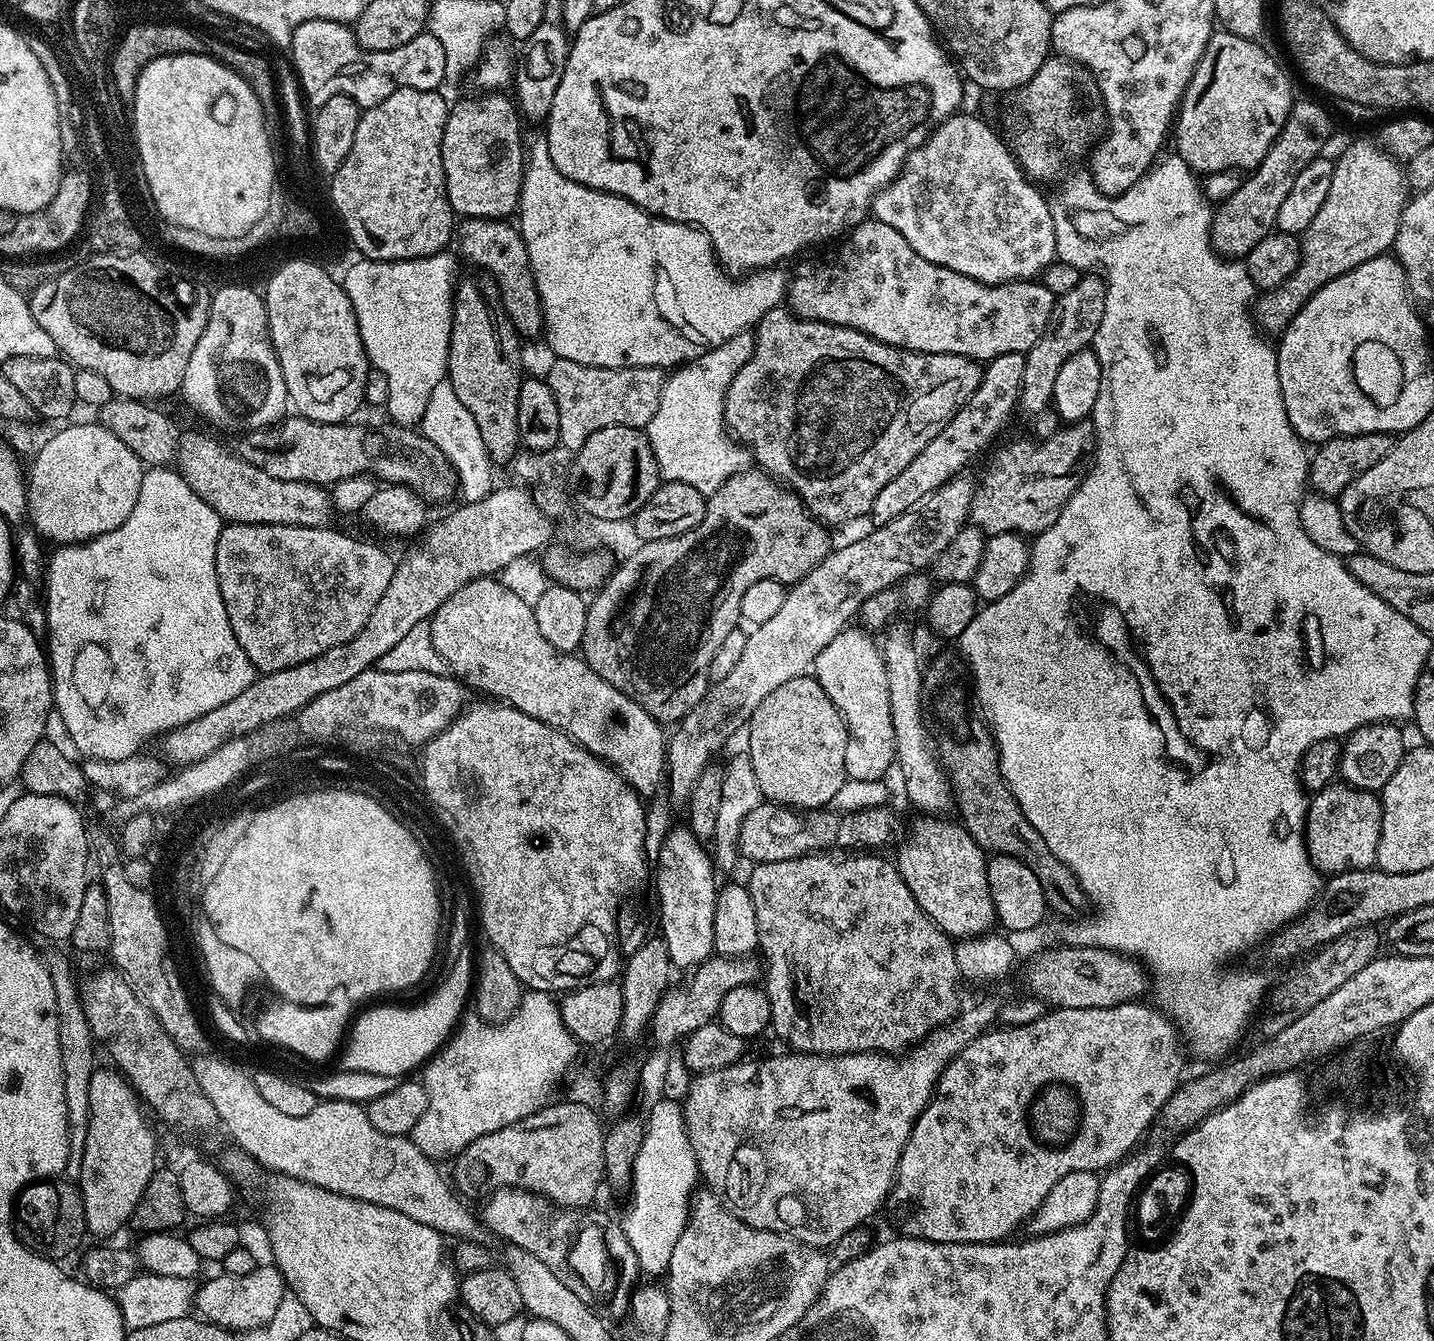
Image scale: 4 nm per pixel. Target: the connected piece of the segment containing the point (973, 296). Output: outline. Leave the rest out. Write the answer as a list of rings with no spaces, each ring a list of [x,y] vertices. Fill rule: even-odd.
[[[869,218],[867,220],[863,220],[856,228],[851,229],[847,233],[846,241],[848,240],[848,245],[845,246],[841,252],[836,252],[833,254],[829,260],[808,260],[805,264],[800,264],[796,268],[796,277],[791,277],[788,280],[788,290],[786,293],[786,304],[791,311],[795,312],[797,316],[802,320],[817,320],[818,322],[826,322],[827,324],[837,324],[838,326],[842,326],[843,328],[853,328],[854,330],[858,330],[862,334],[866,334],[867,336],[873,336],[875,340],[878,342],[882,342],[883,344],[889,344],[890,346],[894,346],[895,348],[905,348],[906,350],[910,350],[911,352],[925,352],[926,354],[958,354],[959,356],[965,356],[966,358],[970,358],[971,360],[977,362],[987,362],[993,360],[994,358],[998,358],[1002,354],[1014,354],[1015,352],[1028,352],[1032,347],[1038,342],[1038,338],[1042,338],[1042,334],[1046,330],[1046,326],[1050,322],[1050,314],[1054,310],[1054,306],[1056,305],[1057,296],[1052,293],[1047,286],[1042,282],[1037,282],[1036,280],[1015,280],[1012,284],[983,284],[982,282],[978,282],[974,278],[966,278],[966,274],[958,274],[958,270],[950,270],[946,266],[938,266],[934,262],[926,262],[926,258],[922,258],[922,254],[918,254],[918,250],[914,250],[914,246],[910,246],[910,242],[906,242],[906,238],[902,238],[902,234],[898,234],[898,230],[894,230],[894,226],[886,226],[886,222],[882,222],[881,220],[877,220],[875,218]]]

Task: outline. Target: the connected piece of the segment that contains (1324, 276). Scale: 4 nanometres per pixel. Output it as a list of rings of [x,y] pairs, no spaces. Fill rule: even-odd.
[[[1379,143],[1352,144],[1340,157],[1335,157],[1334,178],[1330,178],[1330,194],[1326,194],[1326,202],[1322,202],[1322,210],[1318,210],[1314,222],[1310,222],[1310,226],[1302,233],[1300,264],[1282,286],[1265,291],[1255,301],[1254,319],[1257,325],[1265,333],[1283,333],[1284,327],[1294,319],[1298,310],[1302,310],[1305,302],[1319,288],[1324,288],[1326,282],[1354,270],[1354,266],[1362,266],[1362,262],[1370,262],[1370,258],[1385,255],[1395,245],[1404,205],[1409,199],[1410,189],[1405,165],[1384,151]]]

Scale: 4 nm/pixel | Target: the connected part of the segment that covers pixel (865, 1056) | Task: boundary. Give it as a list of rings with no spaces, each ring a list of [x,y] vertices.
[[[982,997],[973,1008],[965,1007],[955,1020],[951,1020],[943,1028],[936,1028],[926,1039],[907,1049],[906,1054],[851,1052],[845,1056],[805,1056],[803,1052],[789,1051],[788,1056],[768,1056],[765,1060],[745,1058],[722,1070],[710,1070],[693,1075],[689,1092],[682,1101],[682,1107],[684,1109],[684,1125],[688,1130],[696,1167],[703,1183],[705,1180],[708,1183],[707,1187],[713,1194],[720,1197],[728,1211],[751,1228],[776,1232],[779,1236],[790,1236],[802,1244],[809,1244],[811,1248],[831,1249],[848,1230],[861,1227],[868,1222],[864,1220],[870,1219],[879,1208],[881,1211],[885,1207],[888,1192],[892,1189],[892,1181],[896,1178],[896,1167],[900,1161],[900,1155],[910,1138],[910,1130],[922,1114],[922,1110],[930,1102],[932,1093],[936,1091],[936,1083],[940,1081],[940,1075],[968,1043],[977,1040],[993,1027],[999,1017],[1001,1003],[1001,997]]]

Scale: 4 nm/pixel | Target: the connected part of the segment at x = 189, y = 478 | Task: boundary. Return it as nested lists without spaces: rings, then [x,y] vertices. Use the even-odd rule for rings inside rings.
[[[185,431],[180,438],[178,471],[182,478],[229,524],[297,524],[327,528],[333,523],[334,505],[327,487],[273,478],[258,466],[237,456],[231,447],[219,444],[204,432]]]

